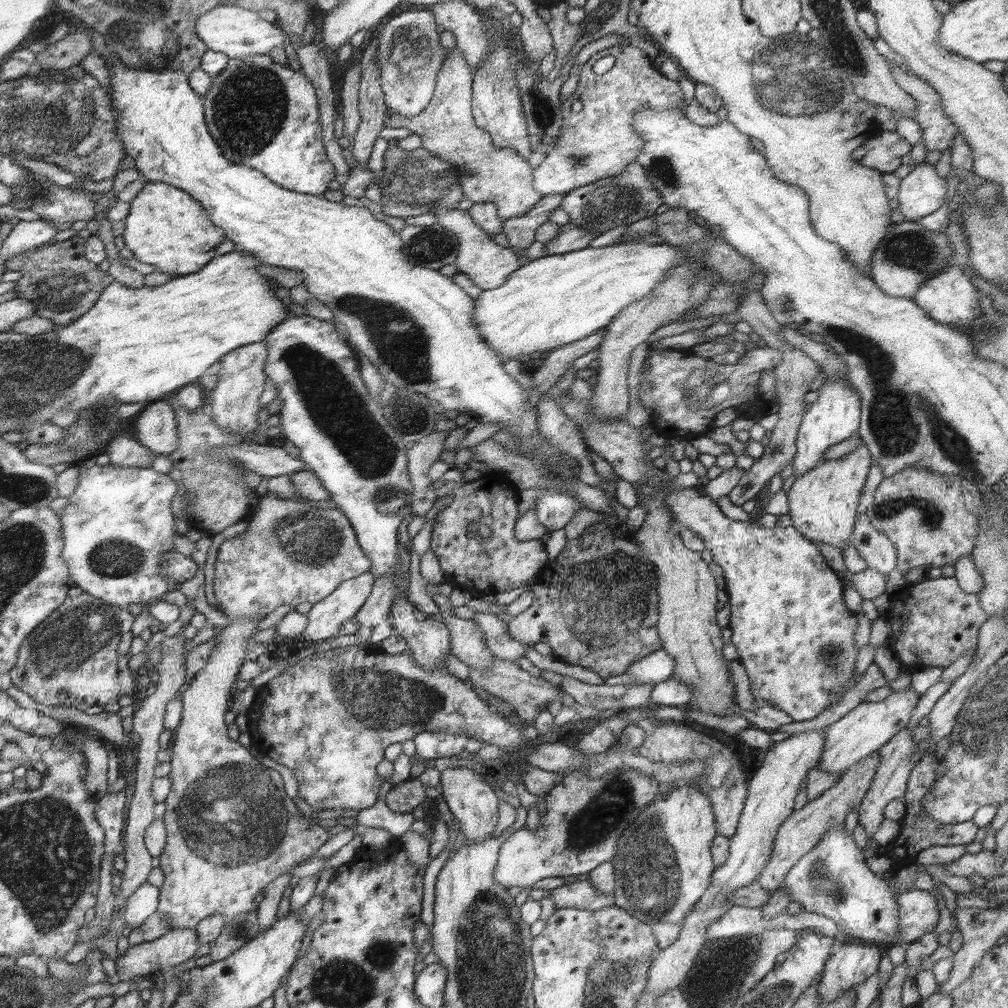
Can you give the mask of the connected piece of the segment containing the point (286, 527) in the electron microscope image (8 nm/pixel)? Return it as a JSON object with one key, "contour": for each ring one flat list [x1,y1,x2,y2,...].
{"contour":[[274,493,259,496,259,502,249,521,249,527,239,535,224,541,217,550,213,589,222,610,228,618,261,616,264,618,278,606,296,607,302,602,312,604,324,600,346,580,362,575,372,564,357,541,349,517,339,508,321,508,308,502,283,499]]}

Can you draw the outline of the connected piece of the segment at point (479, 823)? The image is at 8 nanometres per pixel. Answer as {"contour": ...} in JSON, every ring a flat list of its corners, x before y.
{"contour":[[467,767,445,769,441,773,440,791,467,842,482,842,491,837,490,834,494,832,494,826,498,822,498,796,475,771,472,772]]}

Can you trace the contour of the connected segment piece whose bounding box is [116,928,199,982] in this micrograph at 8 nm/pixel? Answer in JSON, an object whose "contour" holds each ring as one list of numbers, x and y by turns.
{"contour":[[191,928,170,929,164,936,139,945,131,945,116,963,122,982,135,976,158,973,162,966,170,968,186,963,197,954,196,931]]}

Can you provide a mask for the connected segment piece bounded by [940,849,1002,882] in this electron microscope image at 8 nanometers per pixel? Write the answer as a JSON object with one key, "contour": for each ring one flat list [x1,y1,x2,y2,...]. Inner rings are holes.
{"contour":[[982,849,979,853,964,853,956,861,942,865,954,876,968,877,971,874,978,874,990,882,995,874,999,874,1002,865,996,863,996,851]]}

